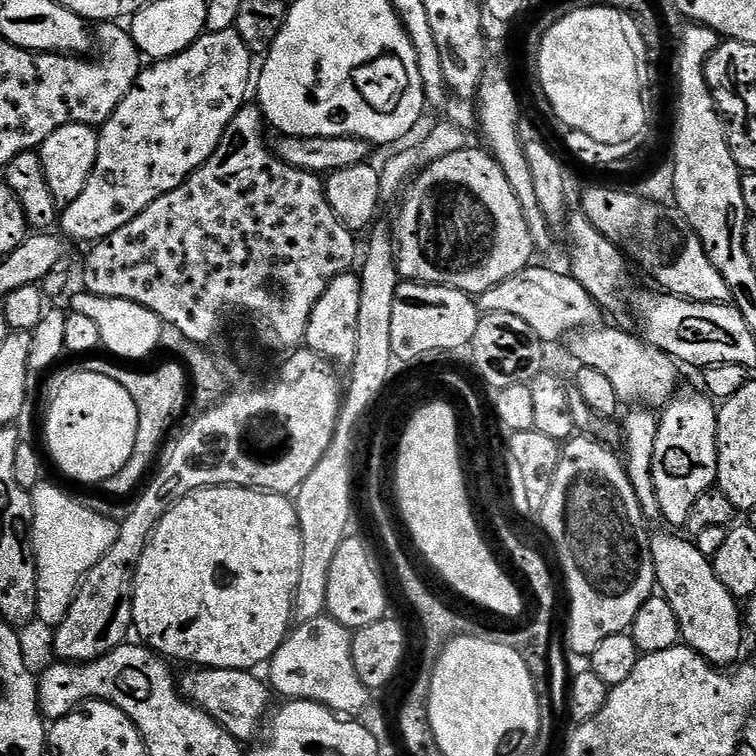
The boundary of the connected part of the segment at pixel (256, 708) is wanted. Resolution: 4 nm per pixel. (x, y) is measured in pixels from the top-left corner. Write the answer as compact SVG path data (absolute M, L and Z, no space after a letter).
M201 668L188 670L188 673L178 680L178 687L181 696L185 700L196 705L197 708L203 708L205 712L209 712L220 727L225 728L235 740L247 742L252 735L260 728L260 719L264 716L264 711L268 708L268 696L270 697L270 688L263 679L256 677L255 671L249 670L230 670L229 668Z

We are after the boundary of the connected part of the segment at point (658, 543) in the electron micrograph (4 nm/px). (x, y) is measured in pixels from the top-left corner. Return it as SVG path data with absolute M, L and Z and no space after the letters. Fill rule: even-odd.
M660 532L651 537L652 542L652 561L654 562L654 574L656 575L656 588L659 595L666 598L666 602L670 606L670 610L674 610L674 618L678 618L678 626L680 627L680 639L689 648L693 648L703 660L707 660L709 664L724 670L729 666L735 665L741 659L740 651L744 648L744 632L746 633L746 624L742 619L742 608L738 605L737 597L730 594L730 590L726 590L726 586L722 586L722 582L718 582L718 574L714 574L714 566L712 561L706 554L702 554L702 550L698 550L698 546L691 540L683 540L680 536L671 536L668 532Z

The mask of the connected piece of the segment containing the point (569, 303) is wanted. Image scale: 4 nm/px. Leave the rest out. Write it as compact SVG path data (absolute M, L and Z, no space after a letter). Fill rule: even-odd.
M529 266L518 274L506 278L506 282L498 282L498 286L490 286L490 290L479 293L478 307L481 313L515 314L538 334L545 342L563 341L573 332L593 327L602 316L602 309L586 290L567 271L555 272L552 268L536 268Z

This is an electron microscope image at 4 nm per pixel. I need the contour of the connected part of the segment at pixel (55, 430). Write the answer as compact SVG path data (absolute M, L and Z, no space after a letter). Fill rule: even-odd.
M77 370L68 372L56 384L52 392L52 401L48 404L48 421L44 424L44 436L48 439L48 452L52 460L72 480L80 484L103 485L104 481L114 478L126 462L130 462L130 454L134 454L134 438L138 434L138 406L134 406L134 398L126 394L126 390L114 378L106 378L106 374L94 374Z

